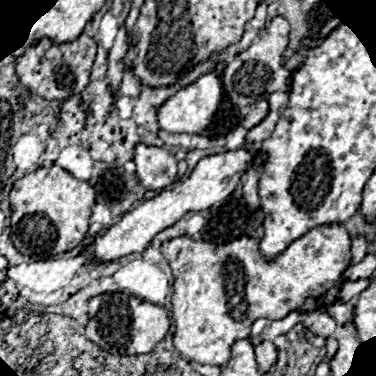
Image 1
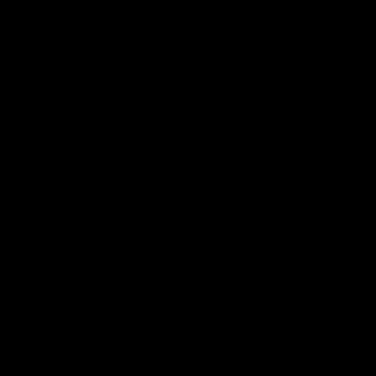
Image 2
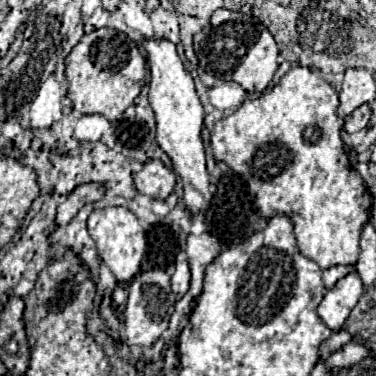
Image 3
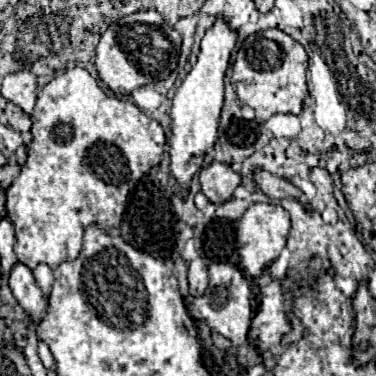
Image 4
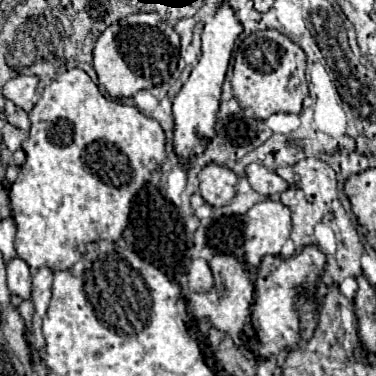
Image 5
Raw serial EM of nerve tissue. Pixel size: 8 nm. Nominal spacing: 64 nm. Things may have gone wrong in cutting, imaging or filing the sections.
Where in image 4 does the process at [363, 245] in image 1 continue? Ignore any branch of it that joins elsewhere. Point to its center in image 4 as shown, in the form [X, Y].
[44, 275]

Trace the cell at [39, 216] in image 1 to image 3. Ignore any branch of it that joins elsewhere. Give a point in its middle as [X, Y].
[105, 72]

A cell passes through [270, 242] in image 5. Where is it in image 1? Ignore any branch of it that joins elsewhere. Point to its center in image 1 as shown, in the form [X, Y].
[190, 108]

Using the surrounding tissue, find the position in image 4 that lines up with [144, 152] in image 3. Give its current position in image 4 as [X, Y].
[231, 152]

